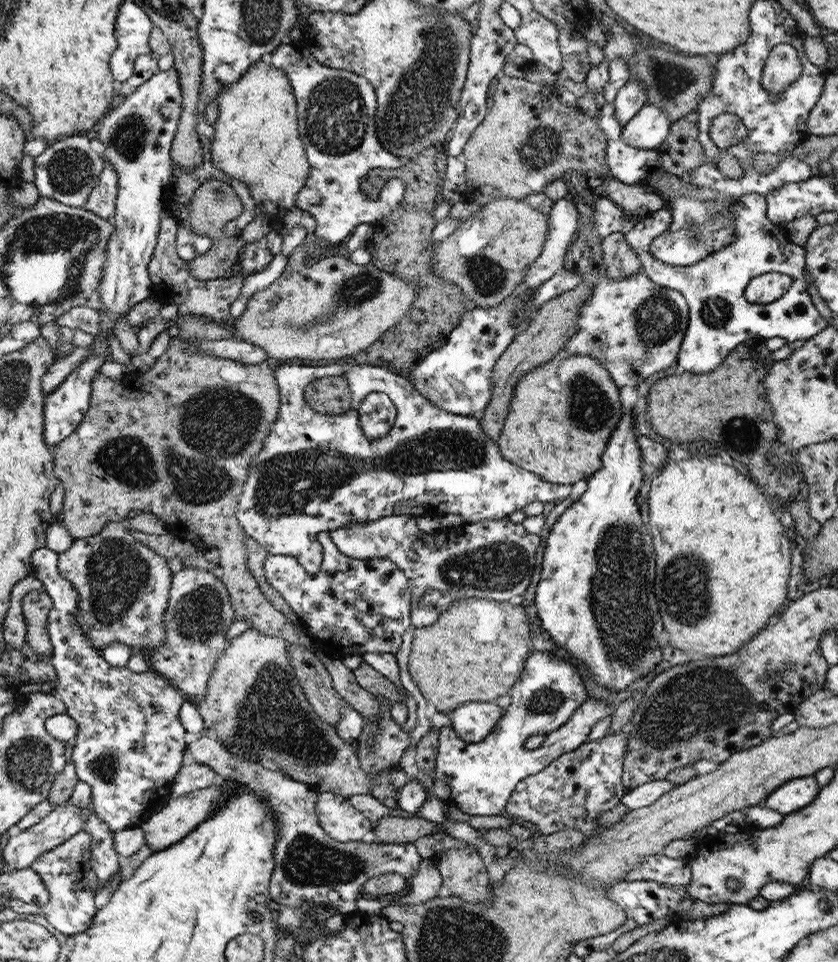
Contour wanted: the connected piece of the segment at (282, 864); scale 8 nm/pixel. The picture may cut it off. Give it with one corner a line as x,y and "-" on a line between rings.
202,737
200,740
190,742
185,748
192,754
194,762
209,766
219,778
225,777
233,782
240,782
248,786
251,791
258,793
277,816
279,841
275,846
275,856
273,857
276,868
273,870
273,879
269,883
269,893
273,902
292,906
296,909
304,903
333,903
341,914
346,916
356,911
356,898
360,897
360,886
368,882
370,878
378,878
380,874
400,874
408,878
418,870
422,860
424,860
417,850
418,842
412,840
404,844
378,844
362,841
338,842
318,823
318,814
315,808
319,792
316,791
315,787
308,783
298,782
281,771
265,769
252,759
238,760
236,757
232,757
222,742

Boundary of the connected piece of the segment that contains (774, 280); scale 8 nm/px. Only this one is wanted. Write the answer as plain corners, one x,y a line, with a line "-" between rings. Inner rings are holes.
764,273
749,282
748,288
745,289
745,297
751,303
770,303
784,296
792,284
793,278
790,275

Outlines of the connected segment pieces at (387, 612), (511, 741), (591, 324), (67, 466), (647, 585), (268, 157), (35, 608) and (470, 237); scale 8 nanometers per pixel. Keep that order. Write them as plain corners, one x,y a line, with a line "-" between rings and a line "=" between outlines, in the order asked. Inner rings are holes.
318,533
317,541
322,547
322,564
316,574
311,575
296,557
290,555
269,554
264,563
266,580
305,624
310,638
318,648
316,654
326,653
326,656
340,661
368,653
396,654
402,636
412,629
412,596
404,572
397,564
385,558
361,561
342,554
330,533
=
538,650
529,654
524,673
510,694
512,703
503,711
499,724
482,742
465,742
450,726
434,728
438,732
439,743
435,778
450,786
450,799
464,813
480,816
504,813
508,799
523,778
532,777
555,758
584,745
596,722
598,730
590,734
590,742
607,736
612,719
606,718
606,722
598,720
612,715
616,709
612,704
605,705
600,698
586,699
588,693
582,674
574,664
-
534,734
547,734
545,743
536,750
525,749
523,744
=
602,270
593,288
593,296
581,309
579,330
565,345
561,355
590,355
606,366
618,386
638,386
649,376
670,368
676,360
680,360
678,350
681,350
680,342
688,326
688,306
684,297
681,291
660,286
642,272
616,280
608,278
=
173,337
170,347
162,354
162,356
150,367
150,370
141,374
132,372
129,376
122,379
109,378
100,370
94,375
92,384
92,401
90,401
89,409
85,412
85,418
80,425
77,426
76,432
66,438
62,444
55,445
52,454
55,466
55,474
61,480
64,486
65,495
63,497
63,514
62,523
68,529
70,536
76,539
86,538
98,534
108,521
122,521
127,519
130,511
146,511
152,512
154,516
163,520
169,528
169,532
175,537
184,540
190,540
194,546
200,548
214,547
220,551
220,572
222,580
229,586
230,602
236,608
236,617
242,622
251,624
248,630
258,630
262,634
282,634
286,638
286,634
296,628
293,623
274,608
270,600
260,590
257,579
249,571
247,566
248,552
245,538
247,533
239,522
236,510
239,505
239,498
245,490
245,482
249,477
250,465
254,457
257,456
263,448
265,441
271,432
271,426
275,424
278,413
281,408
280,387
277,385
275,368
271,362
260,364
246,364
238,362
232,358
218,358
213,354
205,354
195,350
189,342
185,342
180,337
=
633,411
622,413
605,450
605,465
589,478
585,493
566,508
552,526
536,589
536,608
542,628
562,650
584,664
598,684
618,692
634,680
650,674
663,660
658,636
664,628
652,592
654,576
657,576
655,546
636,504
636,494
642,484
642,466
640,444
638,436
632,432
632,420
=
262,59
253,65
250,65
249,69
236,82
226,85
217,94
215,102
218,105
220,116
218,116
216,125
214,125
215,134
212,145
210,145
210,162
214,163
218,170
222,170
223,173
226,173
226,176
236,178
236,180
244,182
244,184
250,188
250,194
254,197
257,206
257,209
255,210
256,216
266,215
269,216
269,218
272,218
274,214
276,214
276,216
280,216
280,218
282,218
282,216
286,216
286,214
289,214
297,207
297,194
302,189
302,186
304,186
308,181
311,169
311,166
309,165
308,152
304,149
304,144
299,136
297,102
292,90
292,85
289,84
288,77
286,76
286,71
275,67
267,59
=
38,586
22,599
23,616
27,625
26,641
31,644
36,656
52,657
53,646
48,632
48,612
52,610
52,599
=
495,199
472,216
464,219
458,229
446,237
434,251
434,270
441,279
456,283
469,293
480,307
500,304
516,292
527,278
527,271
545,250
549,234
549,216
530,206
526,200

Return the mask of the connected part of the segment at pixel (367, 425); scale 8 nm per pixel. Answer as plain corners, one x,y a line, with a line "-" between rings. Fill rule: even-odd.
370,392
358,414
358,425
369,439
384,438
397,417
396,407
385,392

